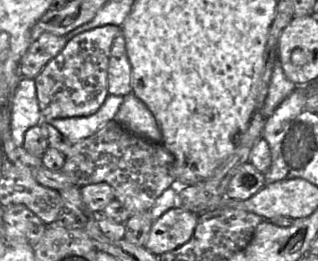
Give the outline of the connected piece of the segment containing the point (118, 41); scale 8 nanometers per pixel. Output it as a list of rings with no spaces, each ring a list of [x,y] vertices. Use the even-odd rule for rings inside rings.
[[[122,33],[113,41],[108,67],[108,94],[126,96],[132,92],[132,70]]]

